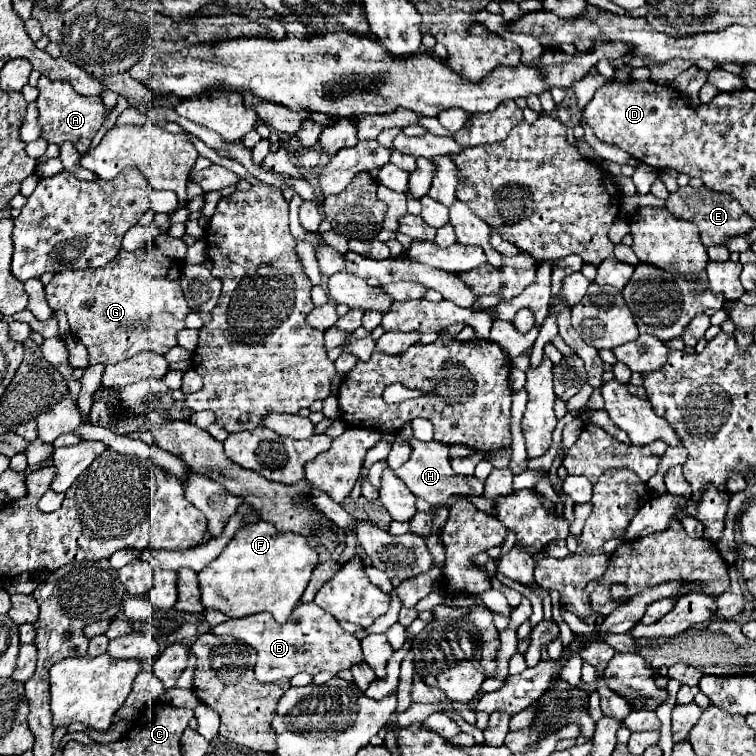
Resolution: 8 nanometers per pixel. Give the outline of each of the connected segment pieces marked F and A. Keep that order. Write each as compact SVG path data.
M258 521L254 525L242 527L234 539L224 547L224 551L198 573L198 585L200 585L200 601L204 609L214 609L224 613L230 619L248 617L254 613L270 613L278 623L286 623L292 607L300 601L312 569L318 565L318 553L312 551L306 543L306 539L298 533L282 533L272 523Z
M44 75L38 79L36 87L40 91L36 105L38 105L38 125L42 129L42 139L46 139L48 143L56 143L56 145L70 141L76 147L76 151L84 155L96 131L102 127L104 119L108 119L112 109L104 107L100 97L86 97L86 95L74 93L74 89L68 83L50 81Z

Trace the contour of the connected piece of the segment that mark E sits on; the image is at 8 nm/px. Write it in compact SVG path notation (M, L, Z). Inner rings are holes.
M682 187L682 189L674 191L674 193L670 193L670 197L666 199L666 209L674 217L696 223L698 231L700 231L702 245L706 245L706 247L720 245L730 235L746 235L754 227L754 221L746 215L746 211L738 205L736 199L732 199L730 195L724 195L724 193L712 191L712 189L704 189L704 187L700 187L700 189Z

